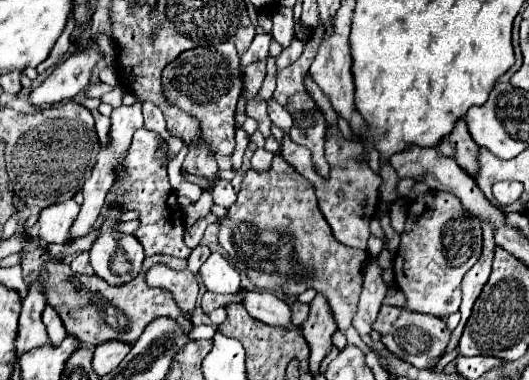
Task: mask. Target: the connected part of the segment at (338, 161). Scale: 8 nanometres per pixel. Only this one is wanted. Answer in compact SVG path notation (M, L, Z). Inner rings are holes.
M337 127L327 129L325 135L325 159L331 165L331 173L329 179L321 177L315 167L313 167L313 159L311 159L311 151L307 147L301 147L297 143L293 143L287 135L283 137L283 149L281 155L285 157L285 161L289 165L293 165L293 169L297 173L301 173L307 181L313 183L315 191L317 191L317 199L319 199L319 209L325 215L327 223L333 229L333 235L337 237L337 241L341 241L343 245L349 247L357 247L357 249L367 249L367 239L369 239L369 221L375 215L375 207L379 203L379 187L383 183L383 179L365 163L361 161L363 155L363 145L355 145L357 141L347 141Z

